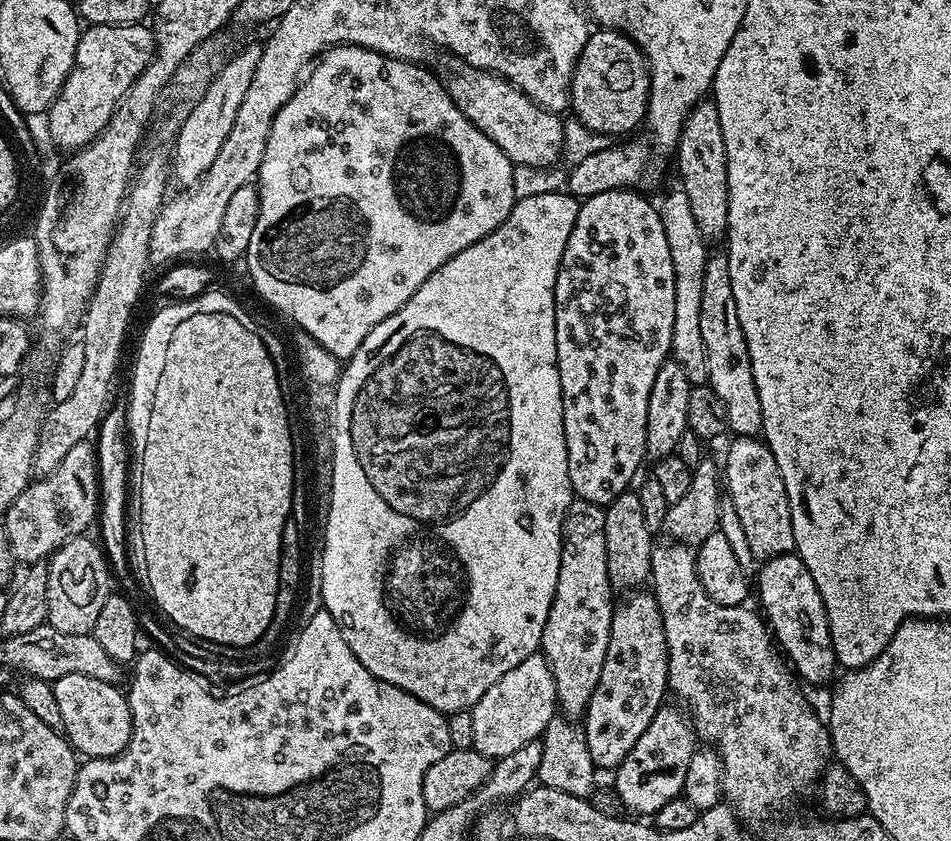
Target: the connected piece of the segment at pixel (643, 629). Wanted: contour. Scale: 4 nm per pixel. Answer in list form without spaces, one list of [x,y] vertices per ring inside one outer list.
[[[636,590],[625,596],[628,597],[626,597],[625,600],[621,602],[621,604],[619,601],[619,603],[615,605],[614,611],[612,613],[612,629],[610,630],[610,638],[608,639],[608,645],[606,646],[606,658],[602,662],[602,674],[598,674],[598,686],[594,686],[594,690],[590,694],[590,698],[588,699],[588,710],[582,720],[582,729],[585,734],[586,746],[589,747],[590,756],[592,757],[596,768],[600,770],[603,770],[603,768],[609,768],[609,770],[615,770],[619,768],[620,764],[626,758],[626,754],[630,754],[630,750],[634,750],[634,742],[638,742],[638,738],[642,738],[642,734],[646,734],[646,726],[650,726],[650,722],[654,718],[654,714],[665,703],[664,692],[666,696],[666,689],[668,688],[668,647],[666,646],[666,634],[664,633],[664,627],[662,626],[662,614],[658,610],[658,602],[656,601],[656,597],[653,596],[651,591],[648,590]]]

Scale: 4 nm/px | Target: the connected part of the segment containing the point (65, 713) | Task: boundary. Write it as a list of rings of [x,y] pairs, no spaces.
[[[66,674],[66,678],[58,678],[52,684],[54,698],[58,698],[58,706],[62,709],[63,735],[77,753],[84,758],[103,758],[119,756],[132,737],[132,711],[128,705],[127,695],[119,692],[116,684],[98,682],[98,678],[86,678],[86,674]]]

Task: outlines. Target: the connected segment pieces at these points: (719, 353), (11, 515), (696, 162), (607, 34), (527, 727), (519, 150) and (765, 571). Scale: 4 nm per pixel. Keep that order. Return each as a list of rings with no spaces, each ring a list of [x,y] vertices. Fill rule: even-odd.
[[[709,255],[706,262],[706,278],[702,278],[702,342],[706,342],[708,385],[722,398],[726,408],[727,431],[733,437],[761,435],[762,402],[758,402],[758,386],[754,382],[754,370],[742,334],[742,322],[738,322],[738,306],[734,302],[734,290],[730,286],[730,266],[727,255]]]
[[[86,439],[72,447],[51,476],[33,479],[2,517],[13,561],[21,560],[24,566],[47,561],[67,540],[85,535],[97,519],[101,500],[97,445]]]
[[[705,98],[689,110],[680,142],[674,149],[674,168],[675,164],[677,170],[684,175],[682,190],[686,198],[690,198],[690,210],[694,214],[694,222],[698,222],[698,230],[704,235],[705,241],[723,241],[728,235],[728,159],[722,138],[722,122],[718,122],[718,110],[711,99]]]
[[[600,28],[589,35],[586,46],[578,54],[572,85],[568,88],[570,112],[580,119],[582,127],[600,136],[624,138],[645,123],[649,86],[648,61],[639,46],[612,28]]]
[[[543,654],[527,656],[514,670],[506,670],[482,698],[470,709],[474,722],[472,747],[484,756],[499,758],[521,749],[526,742],[541,739],[547,730],[547,723],[557,715],[556,683],[554,674]]]
[[[463,62],[455,66],[457,68],[449,74],[448,80],[446,76],[450,98],[471,124],[478,126],[478,130],[512,160],[513,165],[544,168],[559,158],[564,148],[564,124],[557,113],[534,103],[518,86],[497,72],[472,68]]]
[[[795,554],[775,556],[773,560],[759,565],[754,588],[760,591],[759,607],[763,619],[795,675],[803,683],[804,680],[808,684],[826,683],[838,672],[838,665],[834,642],[830,638],[826,606],[822,602],[822,594],[818,594],[818,586],[814,586],[814,578],[810,578],[810,570],[806,570],[806,562]]]

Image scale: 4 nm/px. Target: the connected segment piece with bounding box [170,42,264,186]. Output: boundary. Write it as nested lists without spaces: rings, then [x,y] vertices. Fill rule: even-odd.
[[[263,43],[248,44],[241,52],[227,57],[224,65],[216,72],[216,77],[206,86],[206,94],[190,110],[185,120],[181,120],[179,131],[174,136],[174,147],[170,161],[170,172],[180,186],[191,186],[204,177],[210,170],[210,162],[218,158],[218,150],[222,150],[222,142],[226,142],[226,134],[230,134],[230,126],[234,126],[234,118],[238,115],[238,106],[242,106],[242,98],[250,82],[254,82],[254,70],[258,70],[258,58],[262,58]]]

